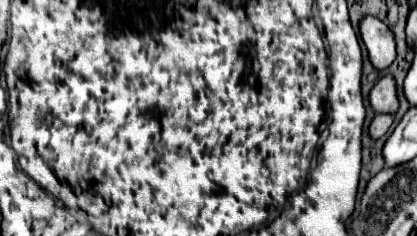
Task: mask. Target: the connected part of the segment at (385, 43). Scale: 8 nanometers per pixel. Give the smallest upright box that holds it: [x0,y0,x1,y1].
[360,16,396,70]

